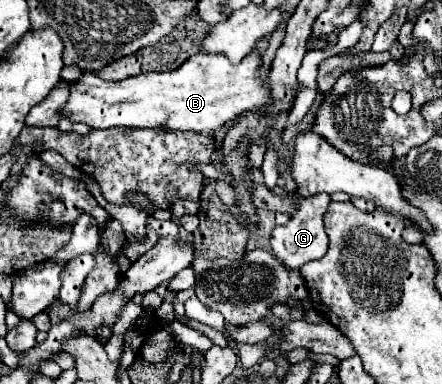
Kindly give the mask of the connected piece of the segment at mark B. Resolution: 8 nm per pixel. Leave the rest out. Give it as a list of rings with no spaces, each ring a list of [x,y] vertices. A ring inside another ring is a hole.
[[[258,50],[250,52],[242,62],[230,64],[222,54],[194,54],[180,68],[170,72],[144,72],[124,78],[120,82],[102,80],[96,74],[82,74],[70,86],[70,98],[64,106],[64,114],[72,122],[84,122],[90,128],[168,128],[168,130],[192,130],[192,132],[216,132],[220,126],[234,120],[236,114],[246,110],[260,110],[270,104],[270,80],[262,78],[262,56]]]

